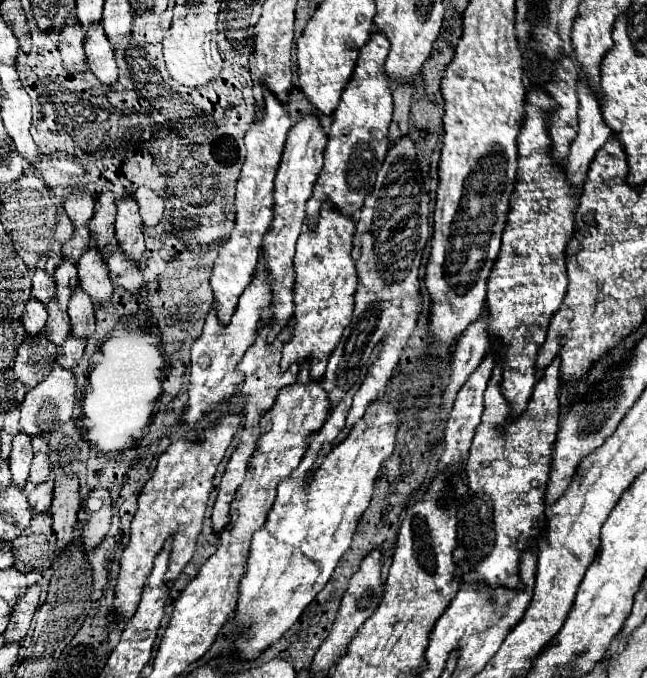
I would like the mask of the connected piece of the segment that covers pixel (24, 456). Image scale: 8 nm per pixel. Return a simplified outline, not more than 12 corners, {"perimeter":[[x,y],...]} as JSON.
{"perimeter":[[19,432],[9,454],[13,484],[23,486],[33,460],[31,436]]}

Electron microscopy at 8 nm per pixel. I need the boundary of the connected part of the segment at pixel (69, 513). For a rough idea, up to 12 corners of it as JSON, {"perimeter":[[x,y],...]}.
{"perimeter":[[57,468],[51,506],[57,546],[75,538],[81,486],[73,472]]}

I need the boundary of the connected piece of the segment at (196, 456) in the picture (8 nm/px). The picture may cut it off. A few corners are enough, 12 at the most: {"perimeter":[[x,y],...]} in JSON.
{"perimeter":[[237,414],[173,442],[139,494],[111,606],[131,620],[153,558],[193,558]]}

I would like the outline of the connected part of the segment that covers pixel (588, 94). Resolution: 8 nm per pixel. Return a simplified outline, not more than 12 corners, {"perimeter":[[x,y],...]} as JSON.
{"perimeter":[[583,78],[579,132],[571,144],[567,180],[581,190],[591,160],[611,136],[601,106]]}

